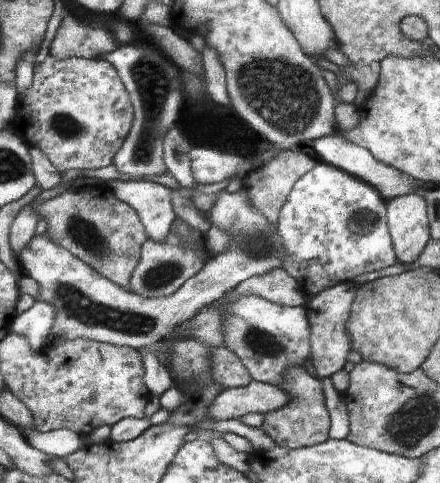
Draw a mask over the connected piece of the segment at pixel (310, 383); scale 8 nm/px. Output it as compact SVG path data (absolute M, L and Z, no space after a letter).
M292 368L286 372L288 378L280 382L279 388L292 394L292 402L288 402L284 408L263 414L264 424L262 430L266 432L276 444L282 448L297 449L322 444L330 439L329 430L331 418L326 410L325 396L322 394L321 379L308 374L306 370Z

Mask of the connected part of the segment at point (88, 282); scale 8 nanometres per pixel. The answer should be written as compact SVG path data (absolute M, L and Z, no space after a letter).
M242 185L235 188L224 188L217 192L214 197L214 203L208 210L208 218L211 226L220 228L222 232L228 232L230 236L230 244L228 248L206 261L204 268L196 273L196 276L189 278L174 294L170 296L162 296L160 298L143 298L134 294L128 288L124 289L118 284L114 284L107 277L96 272L91 265L84 264L75 253L70 252L68 248L62 248L60 244L54 244L48 236L48 232L32 237L32 240L16 254L20 271L26 276L33 278L40 286L40 292L35 297L36 300L44 300L48 304L52 304L52 308L56 308L56 322L52 324L51 334L48 341L52 339L74 340L74 338L82 338L82 340L94 340L94 342L102 342L114 344L114 346L124 346L124 348L140 348L152 347L158 341L166 339L171 332L180 327L184 322L188 322L190 318L194 318L206 304L218 300L220 296L231 292L234 286L238 286L240 282L252 278L252 276L264 276L276 268L282 267L284 262L284 244L282 238L278 234L276 224L270 224L266 220L266 216L262 212L258 212L246 190Z

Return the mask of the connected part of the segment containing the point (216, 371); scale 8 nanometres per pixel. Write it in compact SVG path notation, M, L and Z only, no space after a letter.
M225 346L210 348L212 380L224 389L248 386L252 377L234 352Z

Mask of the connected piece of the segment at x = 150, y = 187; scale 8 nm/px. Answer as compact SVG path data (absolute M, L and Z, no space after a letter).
M114 179L109 182L112 192L139 213L147 229L148 239L164 242L168 230L177 219L168 187L151 180Z

